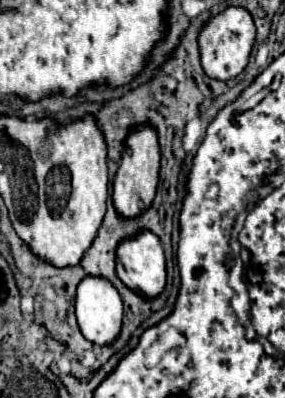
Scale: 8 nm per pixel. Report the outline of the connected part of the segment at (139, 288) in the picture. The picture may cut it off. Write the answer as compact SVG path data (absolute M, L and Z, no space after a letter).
M140 230L134 236L120 240L116 248L116 274L126 286L130 286L130 290L148 298L158 296L166 284L166 262L158 236L150 230Z

